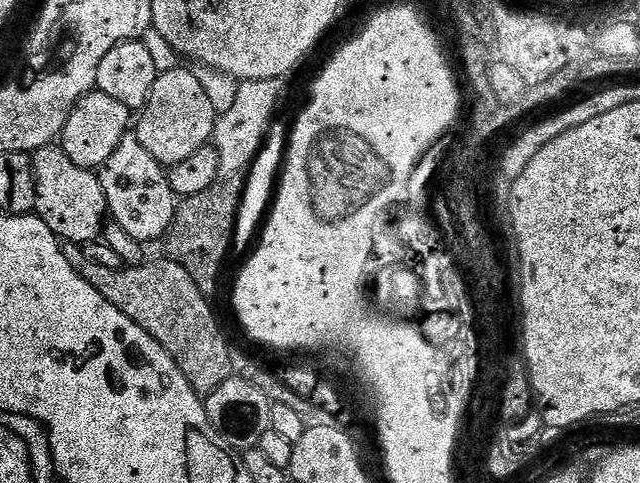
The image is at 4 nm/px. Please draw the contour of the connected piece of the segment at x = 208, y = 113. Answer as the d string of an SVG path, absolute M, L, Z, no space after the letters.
M180 66L158 75L144 108L140 109L141 121L135 124L135 135L139 142L143 142L147 154L166 166L191 158L195 150L212 141L217 128L218 114L206 91L200 86L195 72L185 68Z

